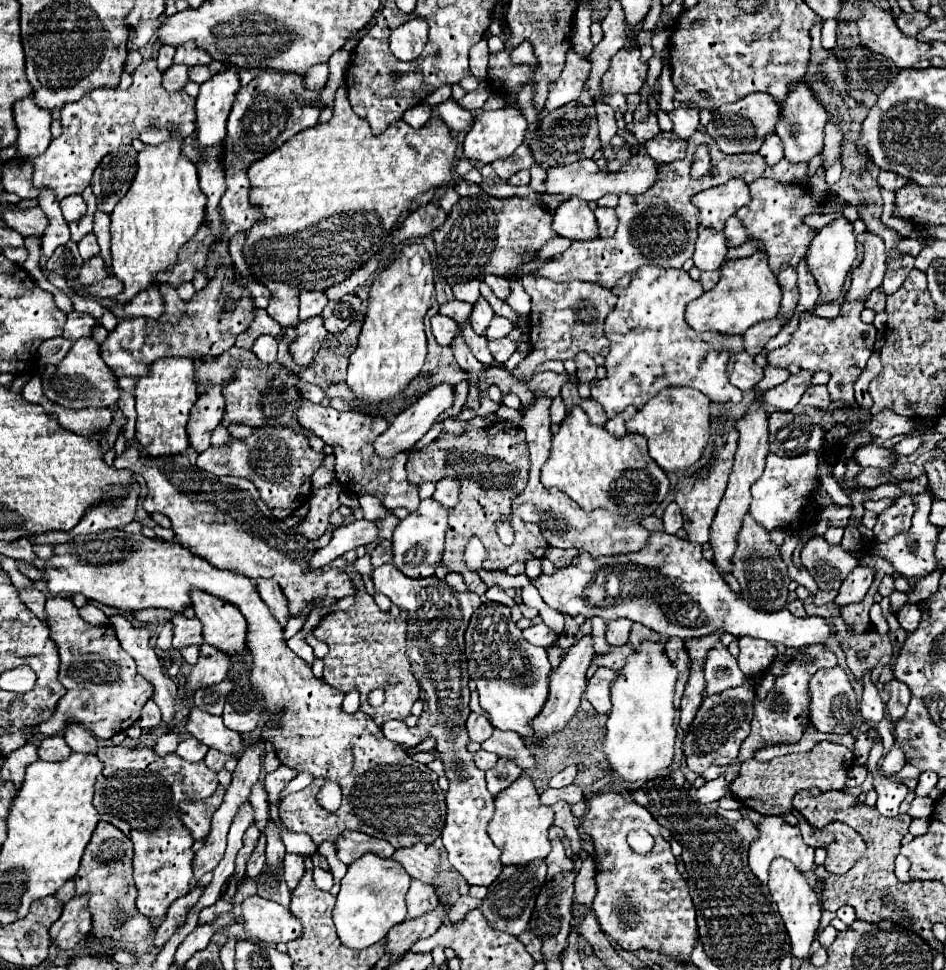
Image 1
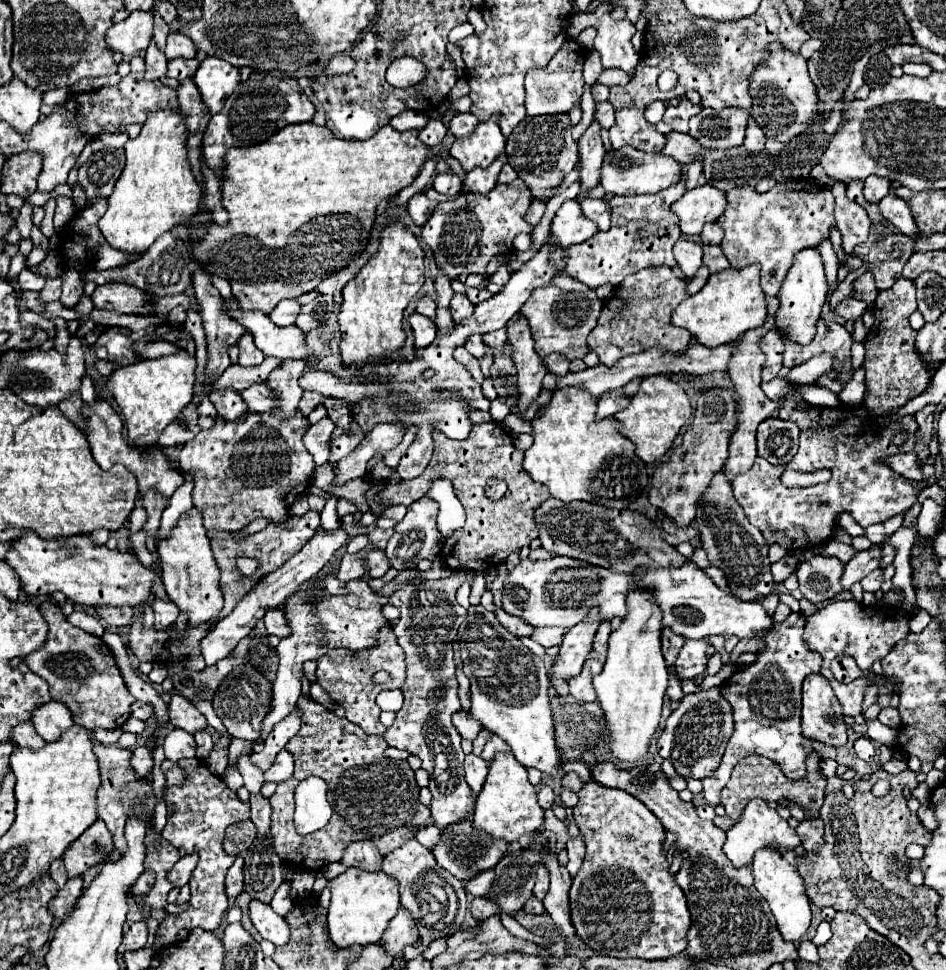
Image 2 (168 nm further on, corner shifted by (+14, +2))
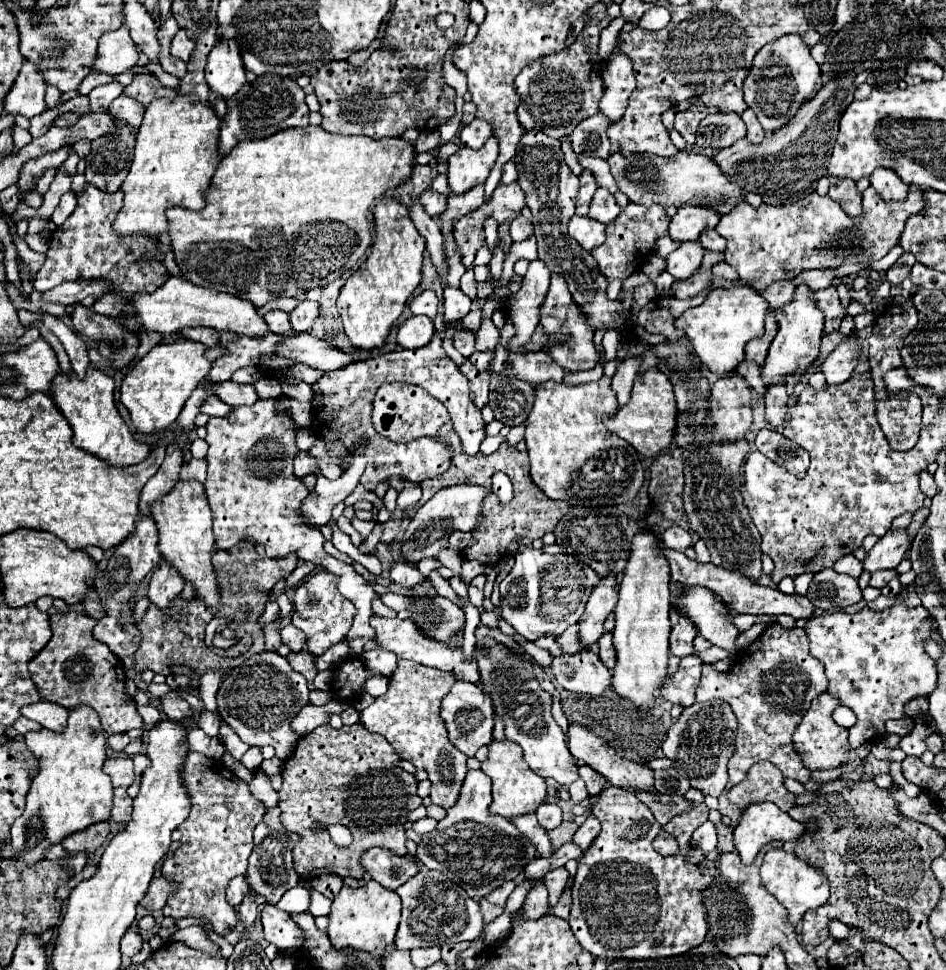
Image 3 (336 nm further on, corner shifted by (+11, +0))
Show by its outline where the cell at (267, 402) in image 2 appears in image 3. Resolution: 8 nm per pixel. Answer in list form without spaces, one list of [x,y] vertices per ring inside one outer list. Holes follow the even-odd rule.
[[[225,381],[225,383],[205,383],[205,389],[213,395],[217,395],[221,401],[225,401],[231,407],[241,407],[241,405],[253,405],[257,401],[257,393],[253,391],[251,385],[241,385],[235,381]]]

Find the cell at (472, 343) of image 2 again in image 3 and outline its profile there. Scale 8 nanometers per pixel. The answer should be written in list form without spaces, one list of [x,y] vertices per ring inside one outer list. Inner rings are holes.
[[[455,331],[453,333],[453,347],[463,355],[471,357],[475,351],[475,333],[473,331]]]

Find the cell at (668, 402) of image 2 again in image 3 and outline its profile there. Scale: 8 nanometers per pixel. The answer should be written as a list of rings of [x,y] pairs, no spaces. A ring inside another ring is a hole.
[[[657,367],[639,373],[633,383],[629,403],[625,407],[619,407],[617,415],[607,417],[605,425],[613,433],[617,433],[621,439],[625,439],[643,457],[659,455],[673,441],[673,431],[675,431],[675,421],[677,421],[677,407],[673,403],[671,389],[673,385],[669,383],[667,375],[659,371]]]

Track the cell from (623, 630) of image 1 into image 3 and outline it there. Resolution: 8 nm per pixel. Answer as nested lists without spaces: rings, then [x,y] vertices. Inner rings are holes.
[[[605,633],[605,635],[599,639],[599,657],[601,657],[601,661],[603,661],[603,665],[605,665],[607,669],[613,669],[613,667],[615,667],[617,657],[615,657],[615,647],[613,647],[613,637],[611,637],[611,633]]]

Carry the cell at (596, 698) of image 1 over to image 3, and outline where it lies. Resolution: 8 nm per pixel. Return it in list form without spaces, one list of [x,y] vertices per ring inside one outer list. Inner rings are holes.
[[[581,651],[575,655],[563,653],[551,661],[551,671],[557,683],[573,693],[597,697],[611,685],[611,671],[593,651]]]

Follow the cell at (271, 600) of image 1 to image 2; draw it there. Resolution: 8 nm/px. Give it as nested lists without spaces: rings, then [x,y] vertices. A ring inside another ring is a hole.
[[[278,607],[266,609],[264,625],[266,625],[266,631],[268,631],[270,635],[286,637],[286,635],[290,633],[290,629],[288,629],[288,625],[286,625],[286,619],[284,619],[284,611],[282,611],[282,609],[278,609]]]

